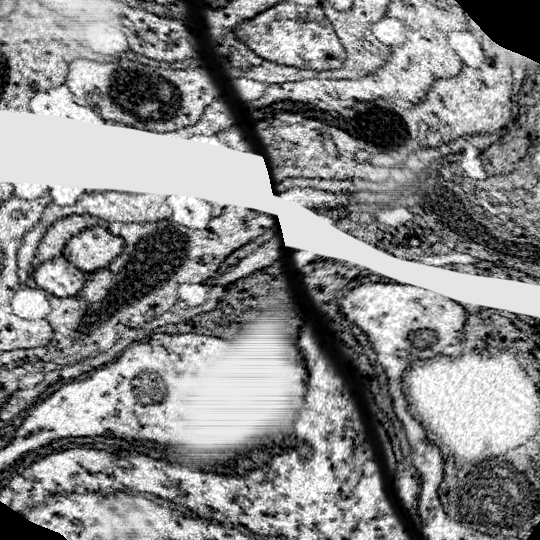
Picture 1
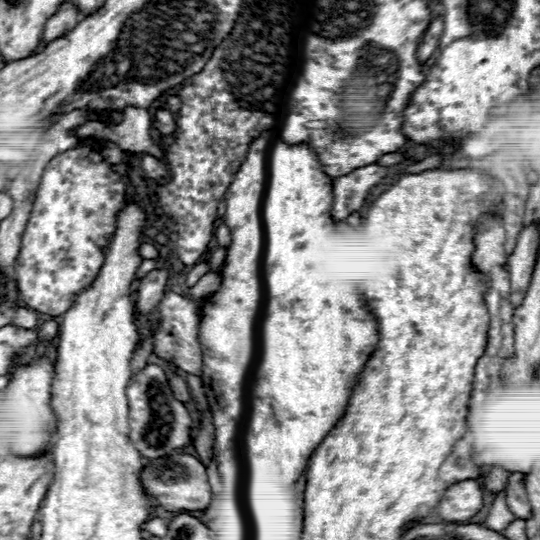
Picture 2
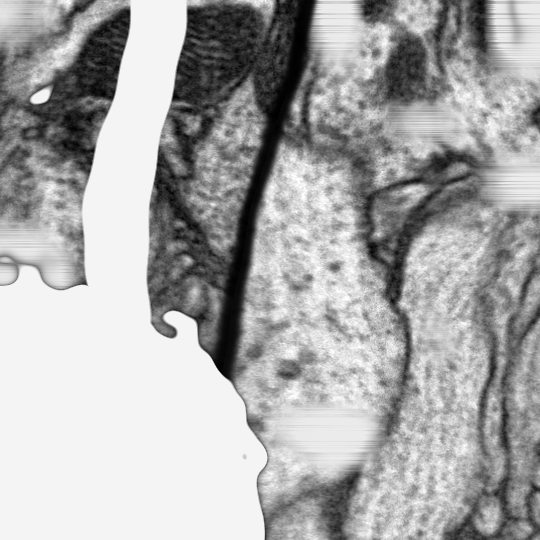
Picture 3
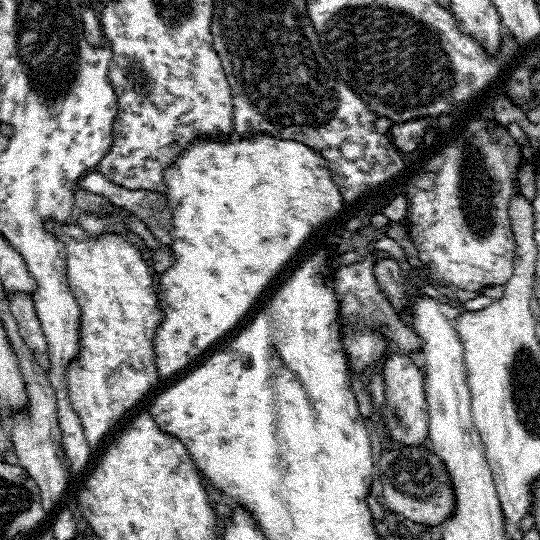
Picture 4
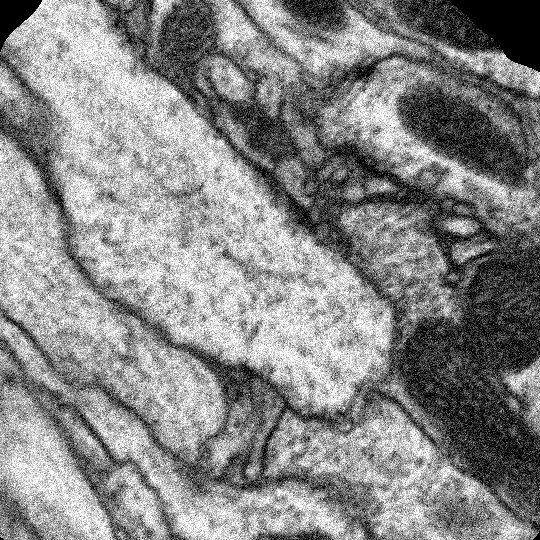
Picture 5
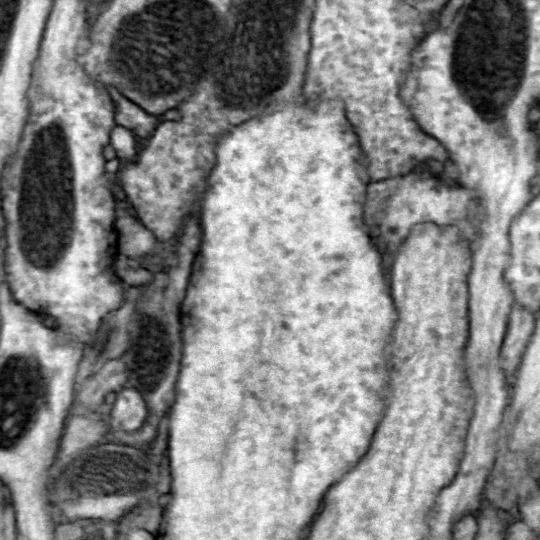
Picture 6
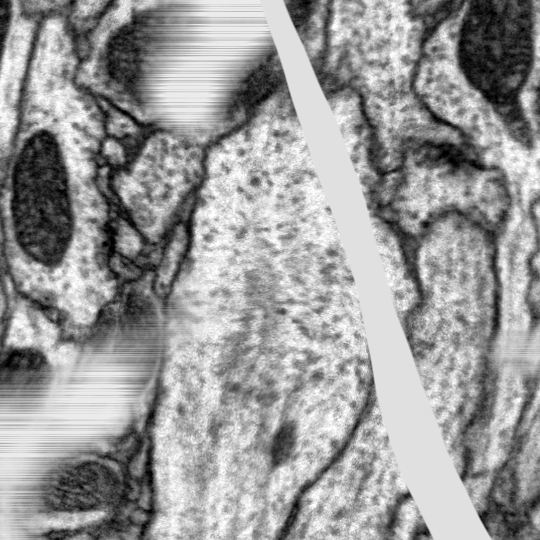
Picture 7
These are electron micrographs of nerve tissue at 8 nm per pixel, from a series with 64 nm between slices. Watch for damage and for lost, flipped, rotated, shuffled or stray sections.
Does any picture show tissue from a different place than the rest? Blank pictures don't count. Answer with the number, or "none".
1

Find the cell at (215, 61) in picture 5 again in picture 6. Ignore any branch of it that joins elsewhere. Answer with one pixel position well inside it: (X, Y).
(129, 413)

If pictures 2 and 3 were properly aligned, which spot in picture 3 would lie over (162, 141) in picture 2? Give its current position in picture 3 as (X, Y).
(189, 146)

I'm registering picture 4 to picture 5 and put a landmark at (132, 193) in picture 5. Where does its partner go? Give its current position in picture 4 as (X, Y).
(247, 420)

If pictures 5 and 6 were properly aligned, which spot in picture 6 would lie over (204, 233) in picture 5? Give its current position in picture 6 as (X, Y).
(277, 355)

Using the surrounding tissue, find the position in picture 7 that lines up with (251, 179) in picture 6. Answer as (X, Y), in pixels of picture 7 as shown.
(238, 193)

